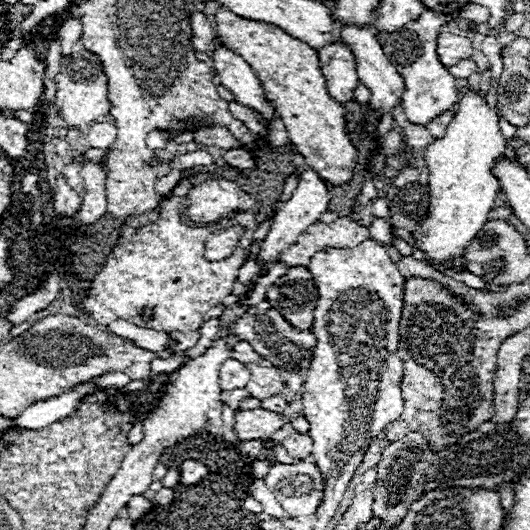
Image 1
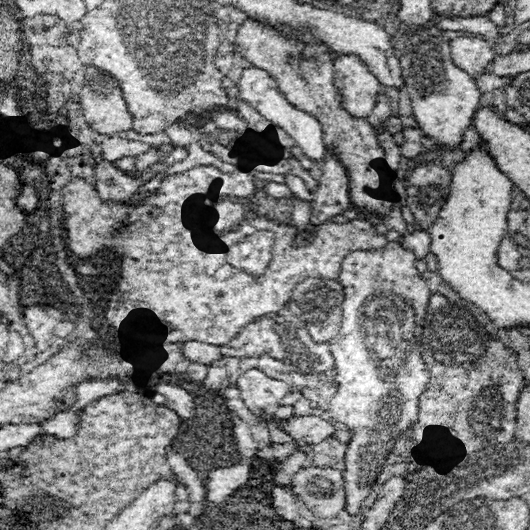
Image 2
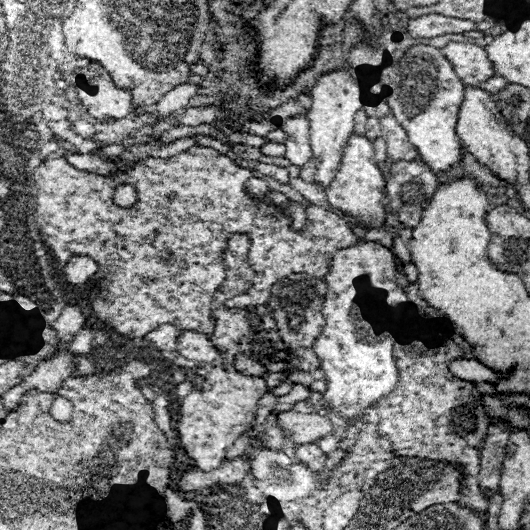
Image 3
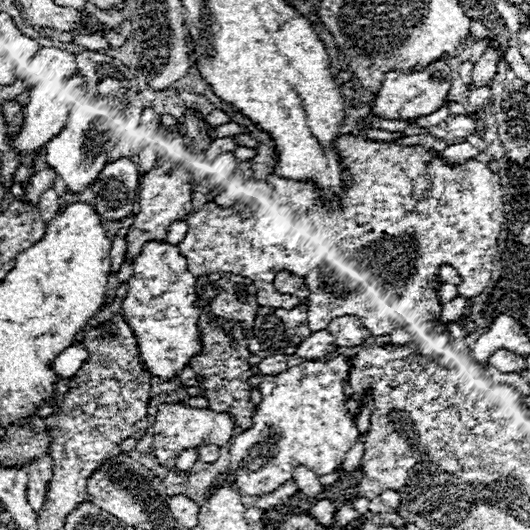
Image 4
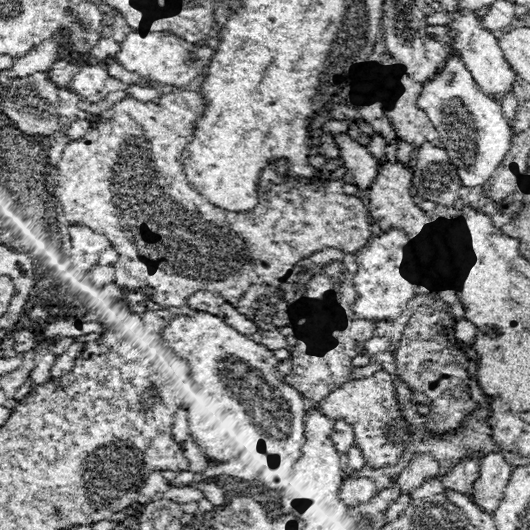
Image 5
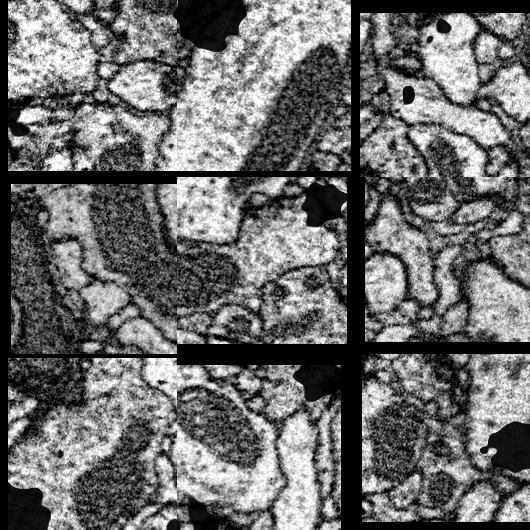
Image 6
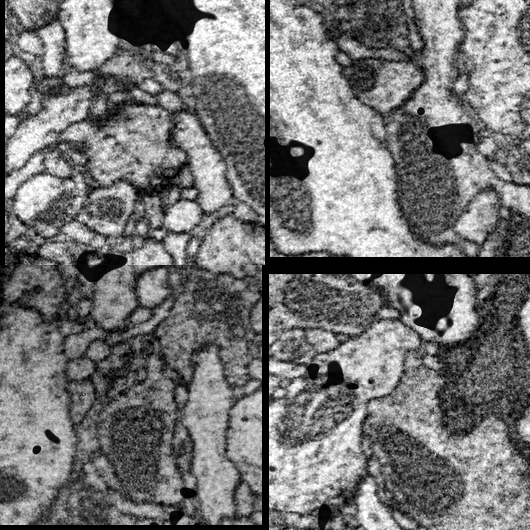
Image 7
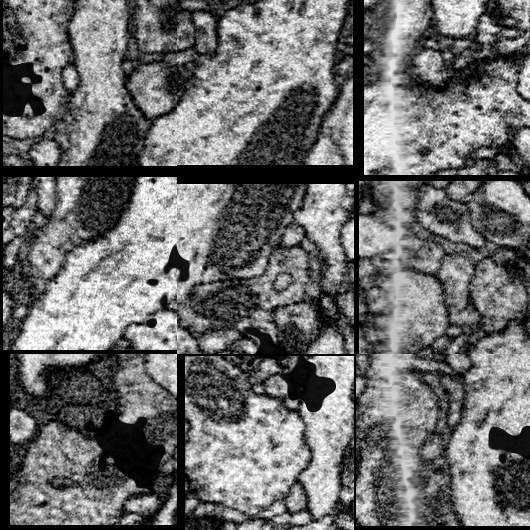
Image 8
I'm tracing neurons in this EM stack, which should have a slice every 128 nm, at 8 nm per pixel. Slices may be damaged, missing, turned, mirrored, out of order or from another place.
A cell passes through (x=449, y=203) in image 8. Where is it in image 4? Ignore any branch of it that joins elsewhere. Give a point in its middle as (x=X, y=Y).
(x=115, y=187)

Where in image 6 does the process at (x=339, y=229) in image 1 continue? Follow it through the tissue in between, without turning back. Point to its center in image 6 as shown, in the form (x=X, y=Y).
(x=112, y=210)

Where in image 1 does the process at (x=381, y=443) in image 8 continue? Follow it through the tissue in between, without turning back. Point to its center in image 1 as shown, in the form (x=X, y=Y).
(x=261, y=424)

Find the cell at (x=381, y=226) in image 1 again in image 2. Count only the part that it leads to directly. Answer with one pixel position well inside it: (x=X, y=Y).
(x=419, y=243)

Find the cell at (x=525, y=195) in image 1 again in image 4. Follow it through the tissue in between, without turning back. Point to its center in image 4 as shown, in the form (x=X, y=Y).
(x=46, y=113)

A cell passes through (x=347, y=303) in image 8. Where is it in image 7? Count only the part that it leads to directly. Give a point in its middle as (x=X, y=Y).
(x=175, y=244)

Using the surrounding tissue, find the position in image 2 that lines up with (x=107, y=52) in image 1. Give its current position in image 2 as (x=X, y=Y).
(x=121, y=64)

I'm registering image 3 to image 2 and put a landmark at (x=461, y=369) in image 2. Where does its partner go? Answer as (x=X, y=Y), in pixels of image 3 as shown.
(x=436, y=369)

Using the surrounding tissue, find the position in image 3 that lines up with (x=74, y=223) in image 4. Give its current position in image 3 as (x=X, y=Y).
(x=451, y=226)

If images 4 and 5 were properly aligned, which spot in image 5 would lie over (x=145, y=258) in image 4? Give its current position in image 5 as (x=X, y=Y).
(x=400, y=237)

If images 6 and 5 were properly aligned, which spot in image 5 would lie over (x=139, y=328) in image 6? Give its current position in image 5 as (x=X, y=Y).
(x=146, y=289)

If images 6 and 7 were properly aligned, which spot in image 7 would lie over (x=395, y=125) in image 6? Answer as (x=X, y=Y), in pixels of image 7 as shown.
(x=145, y=112)

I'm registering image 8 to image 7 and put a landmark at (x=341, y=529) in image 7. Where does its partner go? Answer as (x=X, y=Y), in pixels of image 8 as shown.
(x=200, y=528)

